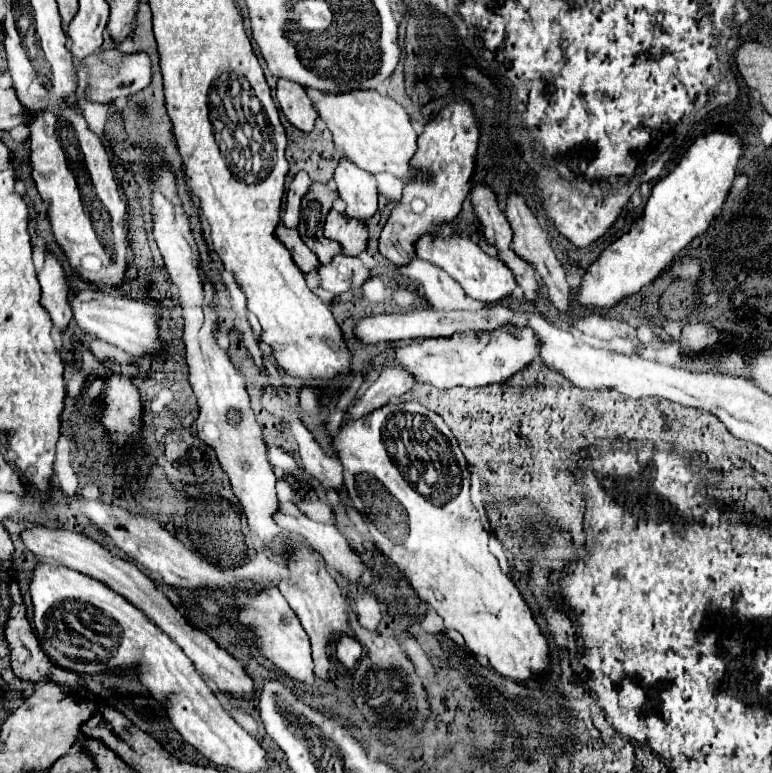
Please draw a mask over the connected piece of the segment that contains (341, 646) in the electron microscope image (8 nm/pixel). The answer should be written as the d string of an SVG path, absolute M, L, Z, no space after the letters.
M343 636L339 642L337 642L337 658L347 666L351 668L361 656L361 644L355 640L355 638L347 638Z

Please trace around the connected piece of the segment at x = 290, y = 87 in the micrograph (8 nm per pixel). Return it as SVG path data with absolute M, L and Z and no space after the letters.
M281 78L277 82L277 102L279 102L279 108L283 110L283 114L287 116L287 120L295 128L299 128L303 132L313 130L319 114L315 112L315 104L309 98L303 84Z

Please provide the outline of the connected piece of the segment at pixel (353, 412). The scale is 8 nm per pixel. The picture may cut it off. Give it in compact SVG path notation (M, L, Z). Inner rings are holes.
M391 364L391 368L383 368L383 372L375 384L371 384L365 392L357 394L359 398L347 410L347 414L349 414L349 418L359 418L363 414L369 414L375 408L385 406L393 396L395 398L403 396L413 386L415 386L415 380L411 380L407 376L407 372L403 372L403 368L395 368L395 364Z

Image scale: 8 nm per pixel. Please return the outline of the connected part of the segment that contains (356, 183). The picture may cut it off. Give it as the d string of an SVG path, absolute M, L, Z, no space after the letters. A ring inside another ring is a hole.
M341 158L335 168L335 182L339 196L347 202L347 216L367 220L377 210L375 176L361 172L351 160Z

